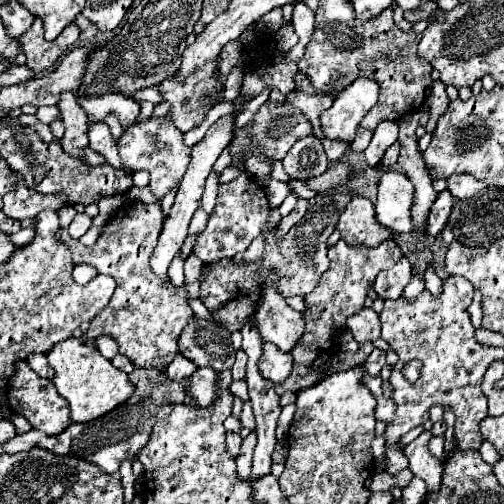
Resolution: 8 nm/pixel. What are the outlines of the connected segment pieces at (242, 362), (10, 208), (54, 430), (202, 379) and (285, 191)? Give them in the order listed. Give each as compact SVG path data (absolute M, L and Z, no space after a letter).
M237 349L237 359L231 367L231 375L233 379L243 379L245 377L245 365L247 365L247 355L243 349Z
M11 171L17 179L17 189L3 195L3 213L13 219L35 219L43 209L61 209L67 203L67 197L61 193L37 193L35 189L27 187L21 173Z
M17 361L17 375L7 383L7 401L13 413L23 415L33 429L43 431L47 435L59 435L71 421L69 421L69 407L65 399L57 393L51 379L41 379L33 375L33 371L27 367L25 361Z
M209 367L197 369L189 377L189 393L195 397L199 407L209 407L219 397L219 377Z
M272 179L266 186L265 192L271 206L279 205L280 201L283 201L289 193L292 191L289 189L286 183L282 183L278 180Z

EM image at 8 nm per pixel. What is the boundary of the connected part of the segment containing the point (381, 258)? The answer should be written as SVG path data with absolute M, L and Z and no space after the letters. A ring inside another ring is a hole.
M339 241L337 245L329 247L329 261L331 261L329 269L321 275L317 287L303 297L307 305L307 311L303 313L305 331L297 341L297 345L291 349L293 355L291 375L283 383L275 385L277 395L283 395L285 391L301 391L319 381L325 367L331 363L333 353L337 351L331 341L331 331L345 327L345 319L353 315L357 307L363 307L363 301L367 297L367 285L375 281L375 275L379 271L393 267L399 259L401 251L393 241L383 241L375 249L349 247L345 241Z

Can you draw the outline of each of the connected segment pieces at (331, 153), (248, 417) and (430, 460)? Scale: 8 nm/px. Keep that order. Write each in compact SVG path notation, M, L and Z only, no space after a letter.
M323 139L323 149L325 149L329 161L339 161L339 159L345 155L345 151L349 149L349 143L333 141L333 139L331 139L331 141L329 141L329 139Z
M250 400L243 404L240 421L242 427L248 427L250 430L255 431L255 419L252 410L252 403Z
M423 431L415 441L411 441L403 453L409 459L409 469L415 477L421 477L427 483L427 491L437 491L441 485L441 471L443 471L443 459L435 459L427 443L431 439L431 431Z

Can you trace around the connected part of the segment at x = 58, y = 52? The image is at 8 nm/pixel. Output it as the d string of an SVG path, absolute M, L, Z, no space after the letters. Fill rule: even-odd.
M35 19L31 29L19 39L23 53L27 55L27 65L33 71L45 71L51 65L55 65L55 61L79 39L79 27L75 23L71 23L69 27L65 27L65 31L55 39L55 41L47 41L43 37L43 23L41 19Z

